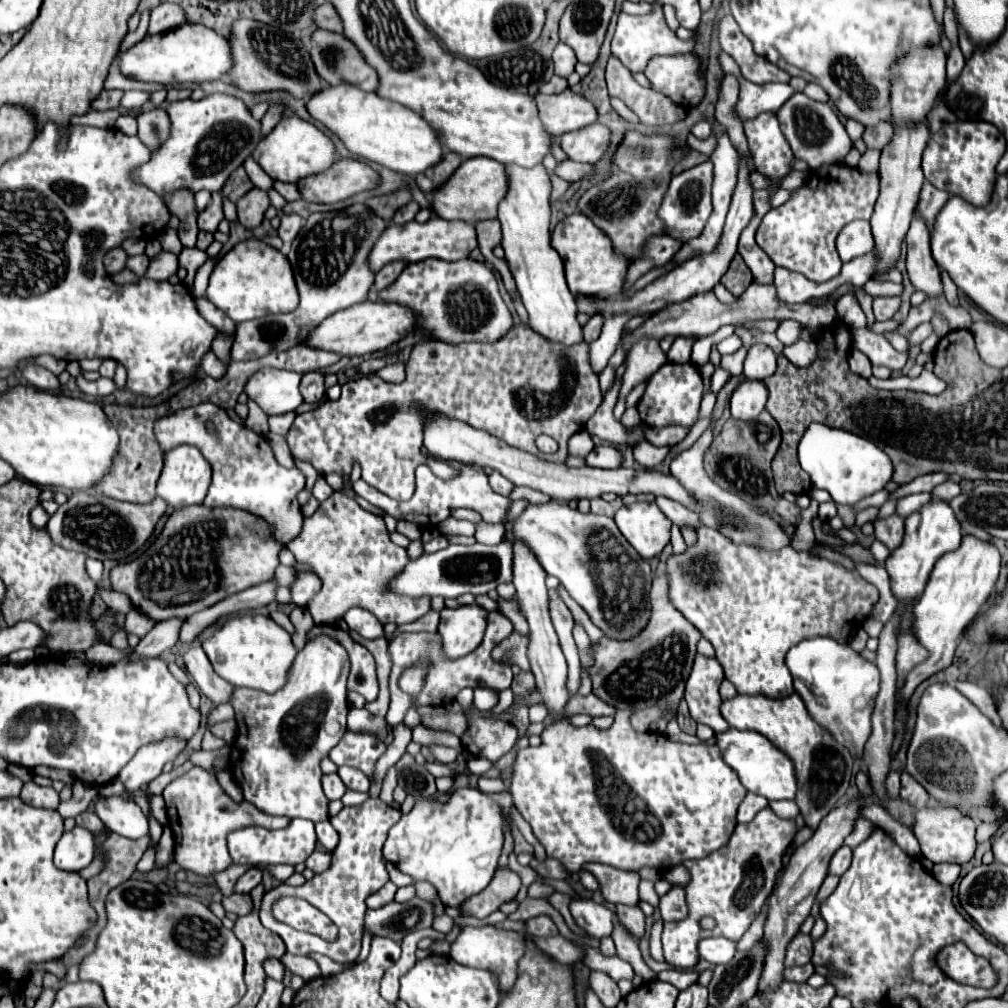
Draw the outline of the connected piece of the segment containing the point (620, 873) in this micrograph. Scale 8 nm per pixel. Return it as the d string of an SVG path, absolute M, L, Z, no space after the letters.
M588 864L586 870L590 870L600 882L600 890L606 902L628 904L628 906L638 904L640 900L638 898L638 882L640 882L638 872L626 872L614 866L606 866L606 864Z

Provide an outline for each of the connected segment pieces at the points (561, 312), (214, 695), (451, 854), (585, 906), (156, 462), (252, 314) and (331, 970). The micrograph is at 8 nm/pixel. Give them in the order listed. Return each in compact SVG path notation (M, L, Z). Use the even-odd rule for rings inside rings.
M508 164L506 172L510 180L508 194L498 206L502 248L506 252L506 262L514 276L516 288L528 310L530 328L550 342L562 342L566 346L578 344L582 342L582 328L576 320L576 302L566 286L564 262L550 246L550 174L542 164L534 168Z
M192 646L184 654L184 666L186 666L188 674L192 676L194 684L198 684L198 688L202 690L202 694L206 694L214 704L228 702L234 686L228 684L226 680L222 680L214 672L208 656L204 654L204 650L200 646Z
M458 788L452 792L452 798L448 802L418 800L414 808L390 828L382 852L386 860L390 860L400 872L412 876L414 882L430 882L438 890L439 897L446 907L458 907L466 898L482 892L490 884L490 878L494 878L504 840L502 820L504 818L500 814L500 808L488 794L480 792L478 788Z
M572 900L570 912L580 928L584 928L590 936L608 936L612 930L614 912L606 906L596 904L592 900ZM608 930L608 932L604 932Z
M108 404L104 406L104 412L120 434L120 454L114 462L112 472L96 486L96 492L134 504L152 502L156 498L156 482L162 470L162 448L154 438L154 422L170 412L170 404L154 408L130 408Z
M256 238L238 242L228 254L218 260L216 268L210 274L206 298L224 314L228 314L236 324L266 314L290 312L298 306L298 292L288 258Z
M308 954L312 960L316 960L316 964L320 966L320 972L322 976L330 976L330 974L338 974L342 970L346 970L348 966L346 964L338 964L334 960L330 960L328 956L322 956L322 954Z

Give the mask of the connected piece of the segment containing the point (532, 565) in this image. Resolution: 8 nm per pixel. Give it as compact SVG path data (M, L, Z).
M514 542L514 580L512 582L516 586L520 606L526 614L528 626L530 626L528 658L532 664L532 672L534 672L538 688L542 690L542 696L546 700L546 708L562 710L566 700L570 698L570 694L566 690L566 658L562 654L558 636L554 632L554 626L552 626L552 620L548 614L548 592L544 586L544 578L546 578L546 572L542 570L542 566L534 558L534 554L530 554L530 550L526 550L526 546L522 542Z

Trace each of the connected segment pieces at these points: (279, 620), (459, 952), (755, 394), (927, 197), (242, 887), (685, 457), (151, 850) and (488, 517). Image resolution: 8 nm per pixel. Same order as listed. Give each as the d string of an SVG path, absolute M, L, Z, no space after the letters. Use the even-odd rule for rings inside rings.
M270 612L270 618L276 622L276 624L280 624L284 630L288 630L290 634L294 634L296 632L296 628L294 628L294 624L290 622L290 618L288 618L288 614L284 614L284 612Z
M466 926L458 934L456 942L452 944L450 956L462 966L490 970L496 976L498 992L504 996L504 994L510 992L510 988L514 986L514 982L518 978L518 960L524 956L524 952L526 952L526 940L518 932L502 930L502 928L496 928L496 926L482 926L482 928Z
M746 380L744 384L740 384L730 398L730 412L736 420L744 420L750 422L754 418L758 418L758 414L764 410L768 400L768 390L762 382L754 382L754 380Z
M924 182L924 188L920 192L920 202L918 202L916 210L920 210L924 214L924 220L928 222L930 230L932 230L932 222L934 222L938 210L946 204L948 198L950 198L948 192L942 192L942 190L930 186L930 182Z
M256 868L248 870L248 872L246 872L244 876L240 876L240 880L236 882L234 892L236 892L236 894L248 894L254 886L260 884L260 878L262 878L262 872L260 872L260 870L256 870Z
M708 428L696 442L692 448L680 452L672 462L670 462L670 474L676 476L700 502L702 506L702 514L700 514L700 522L720 530L724 536L732 538L736 544L754 544L754 546L762 546L764 550L778 550L782 546L790 544L788 534L766 514L758 514L756 506L744 502L742 498L738 498L736 494L730 494L726 490L722 490L720 486L716 486L708 474L704 472L704 452L708 450L712 442L712 428Z
M149 846L140 861L138 862L136 870L142 873L152 870L155 867L155 855L155 846Z
M420 464L416 468L416 492L414 496L410 498L410 502L398 502L398 500L392 500L390 496L384 496L382 492L374 490L372 486L368 486L366 482L358 480L352 484L354 486L354 492L360 494L362 498L366 498L370 504L386 510L390 516L394 516L396 520L408 520L408 522L416 522L418 526L438 526L444 518L450 516L450 512L454 508L472 508L476 512L482 514L484 522L502 522L504 516L506 516L506 508L510 504L510 500L506 496L500 496L496 494L490 484L488 484L488 478L484 474L484 470L480 468L474 468L472 464L462 464L458 468L458 474L450 480L442 480L438 478L430 466L426 464Z

